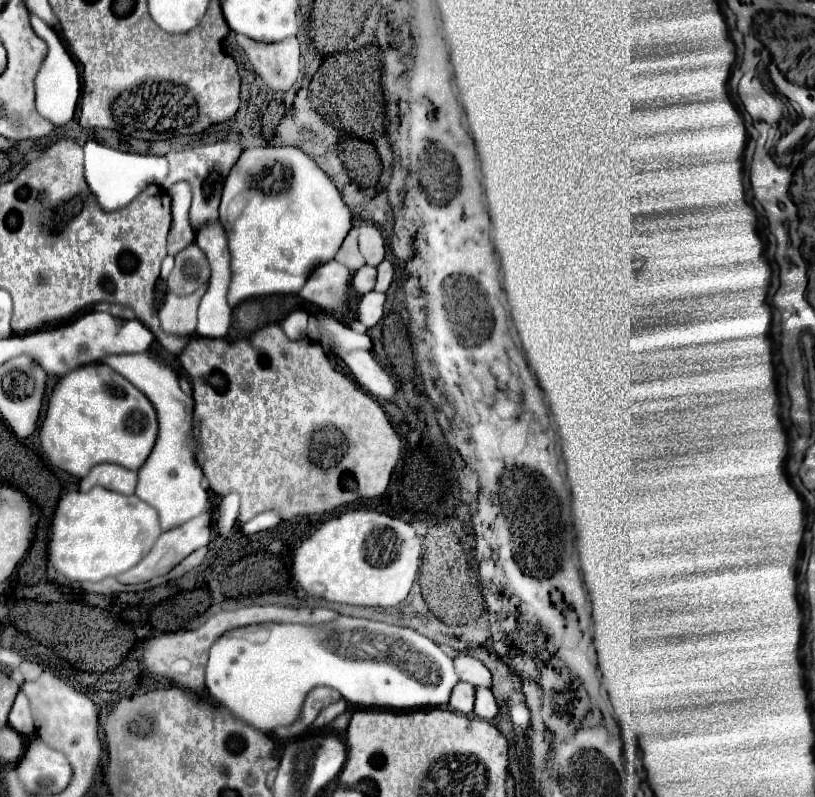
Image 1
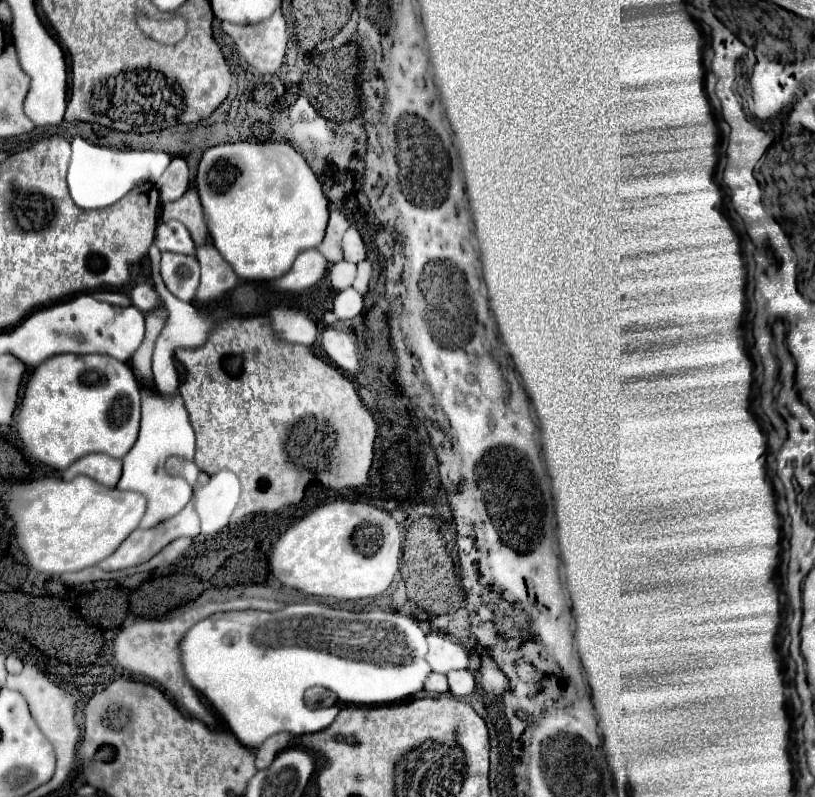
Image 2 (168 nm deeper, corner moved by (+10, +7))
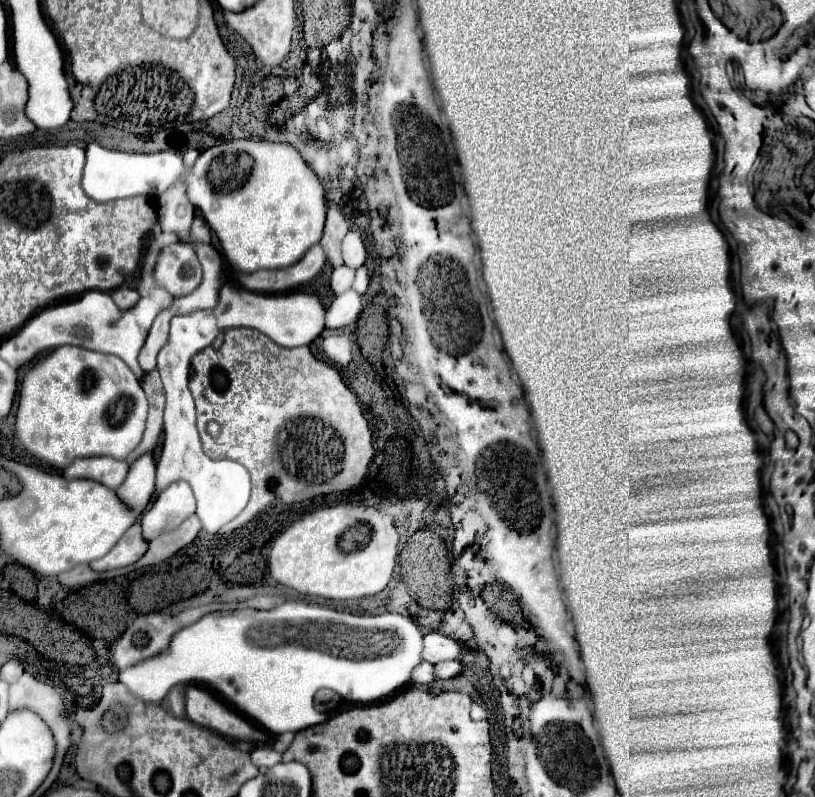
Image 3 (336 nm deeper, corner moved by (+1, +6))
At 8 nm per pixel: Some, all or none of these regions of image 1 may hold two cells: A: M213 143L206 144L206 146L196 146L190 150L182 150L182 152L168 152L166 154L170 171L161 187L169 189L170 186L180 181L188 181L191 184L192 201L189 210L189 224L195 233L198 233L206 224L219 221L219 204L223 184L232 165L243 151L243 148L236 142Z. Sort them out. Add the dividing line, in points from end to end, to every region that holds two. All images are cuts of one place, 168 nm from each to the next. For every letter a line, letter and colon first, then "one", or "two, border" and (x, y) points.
A: one

